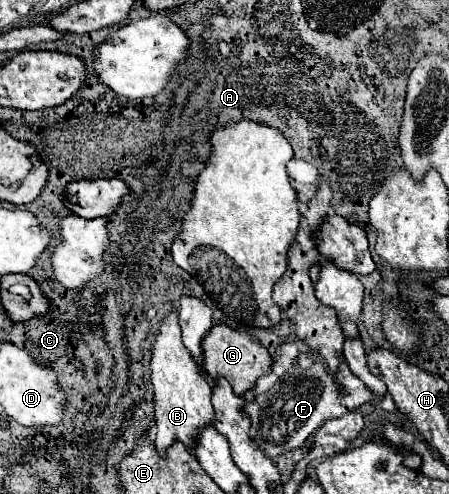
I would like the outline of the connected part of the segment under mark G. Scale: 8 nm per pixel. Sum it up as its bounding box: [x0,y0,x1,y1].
[202,325,272,395]

